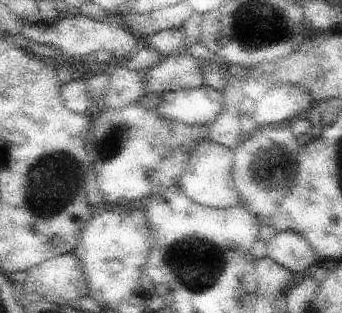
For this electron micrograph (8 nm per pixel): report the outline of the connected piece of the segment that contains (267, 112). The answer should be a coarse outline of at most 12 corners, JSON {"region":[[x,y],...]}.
{"region":[[281,84],[255,104],[259,128],[313,114],[307,90]]}

